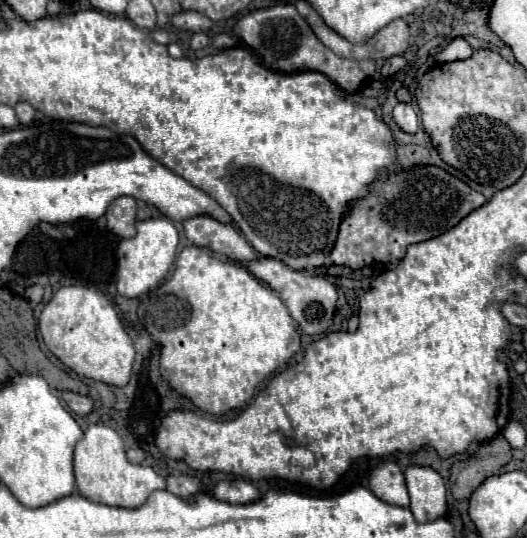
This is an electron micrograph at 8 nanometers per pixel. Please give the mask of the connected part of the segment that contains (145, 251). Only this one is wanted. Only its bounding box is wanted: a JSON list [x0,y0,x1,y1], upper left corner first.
[118,216,178,298]

